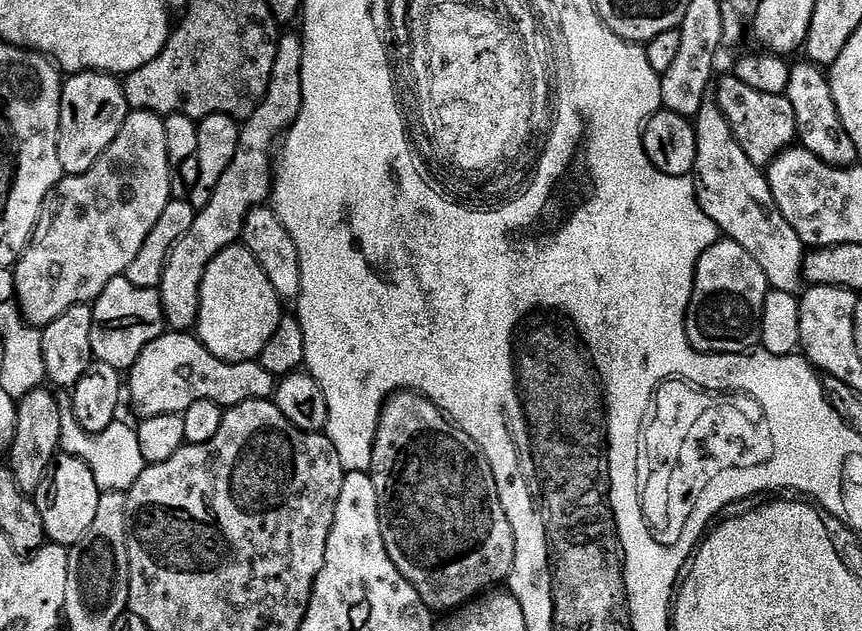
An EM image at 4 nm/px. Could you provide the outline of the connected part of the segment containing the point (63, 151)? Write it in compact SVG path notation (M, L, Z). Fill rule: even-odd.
M68 78L62 84L62 102L60 103L60 133L58 134L58 158L62 162L64 176L86 174L106 154L106 150L118 138L130 109L124 97L121 81L116 78Z

